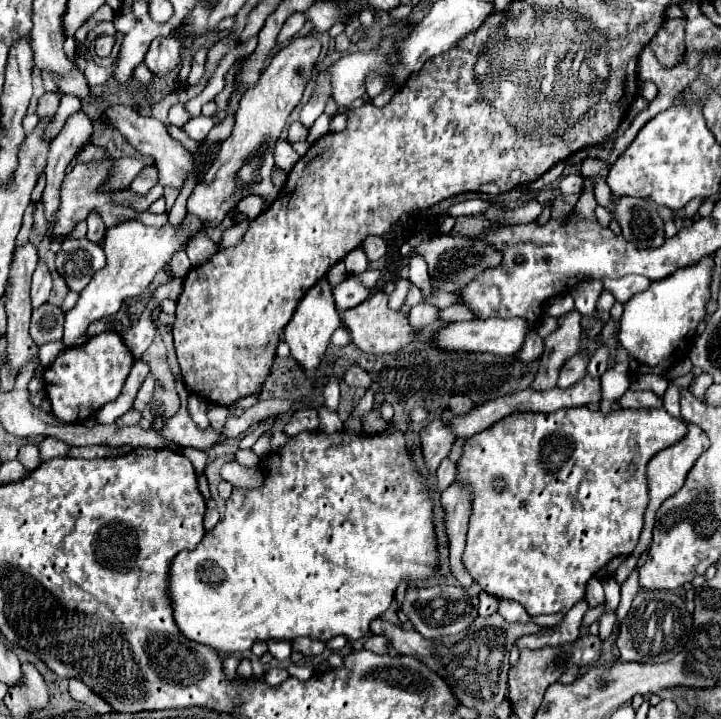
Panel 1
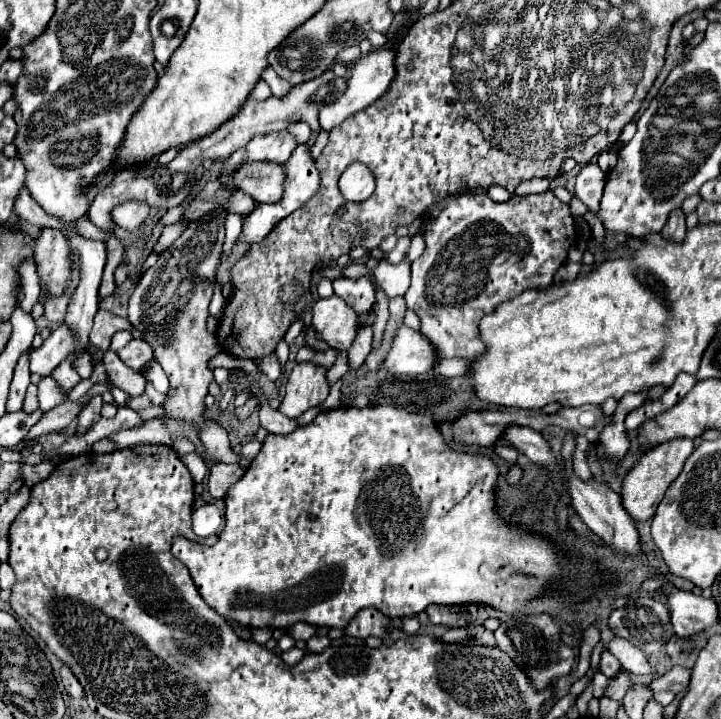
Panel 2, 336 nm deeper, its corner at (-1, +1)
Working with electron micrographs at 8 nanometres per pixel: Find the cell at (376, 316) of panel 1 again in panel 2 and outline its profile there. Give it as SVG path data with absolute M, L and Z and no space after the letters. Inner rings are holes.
M333 295L313 305L311 327L331 349L347 351L357 335L357 315L341 297Z

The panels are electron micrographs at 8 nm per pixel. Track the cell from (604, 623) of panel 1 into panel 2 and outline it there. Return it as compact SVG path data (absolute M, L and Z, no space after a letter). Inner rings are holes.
M603 651L601 653L601 673L603 675L607 675L609 679L611 677L617 677L619 675L619 671L621 671L621 663L619 663L619 659L615 657L615 655L611 655L609 651Z

